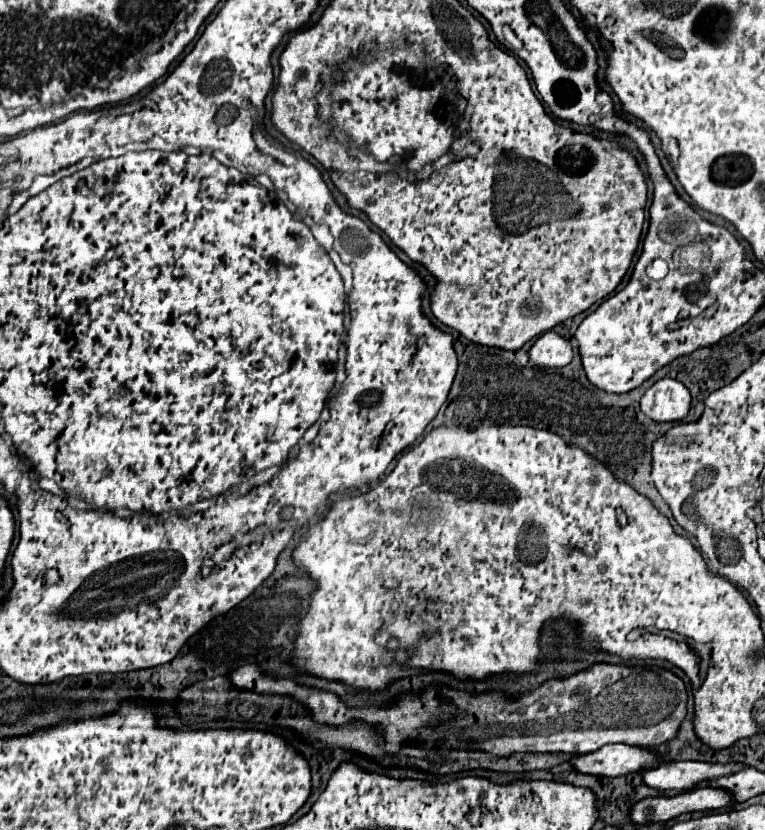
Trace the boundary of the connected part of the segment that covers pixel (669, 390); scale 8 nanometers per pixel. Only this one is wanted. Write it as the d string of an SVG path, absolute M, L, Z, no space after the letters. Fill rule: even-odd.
M657 380L641 398L643 412L657 422L679 422L691 410L691 392L679 380Z

